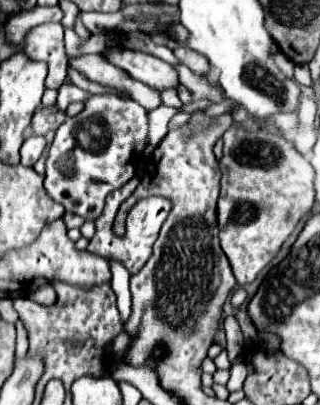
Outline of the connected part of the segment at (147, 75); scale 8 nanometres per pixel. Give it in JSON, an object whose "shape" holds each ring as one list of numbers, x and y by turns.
{"shape":[[121,48,111,52,109,62,115,64,117,68,125,70,129,76,135,80,143,82,145,86,153,90,179,90,179,74,173,66,163,62,161,58,155,58,151,54,135,52,129,48]]}

